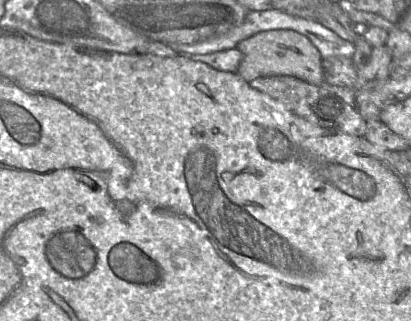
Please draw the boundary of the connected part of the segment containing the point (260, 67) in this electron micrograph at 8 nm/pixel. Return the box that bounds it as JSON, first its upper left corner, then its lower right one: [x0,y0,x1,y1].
[236,29,325,85]

